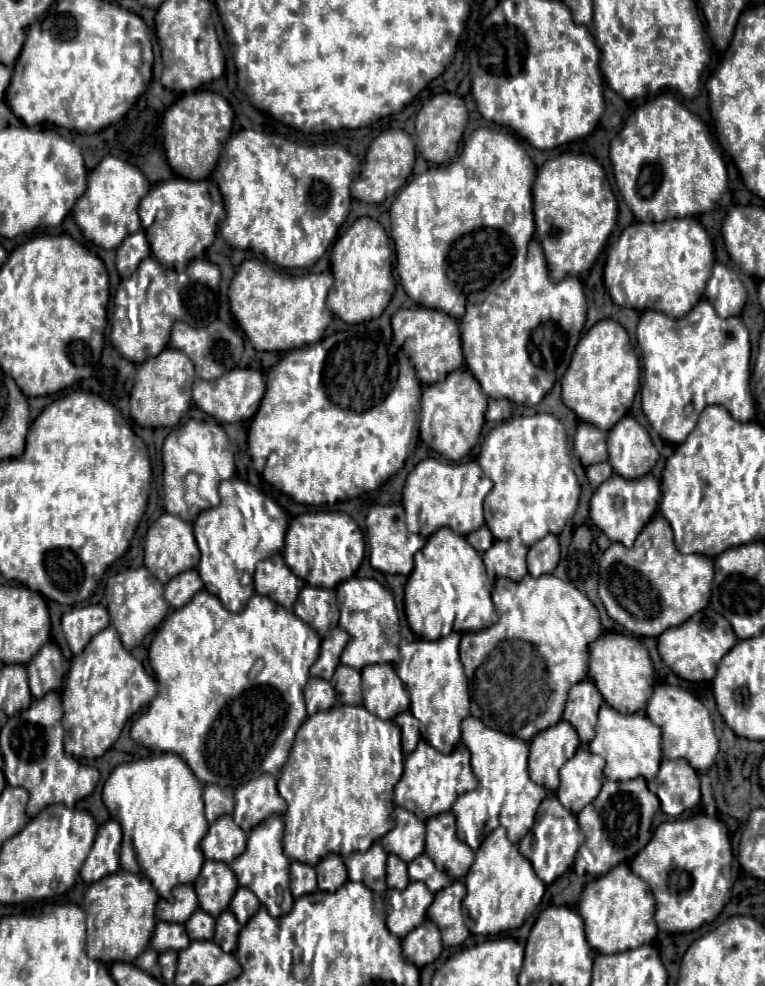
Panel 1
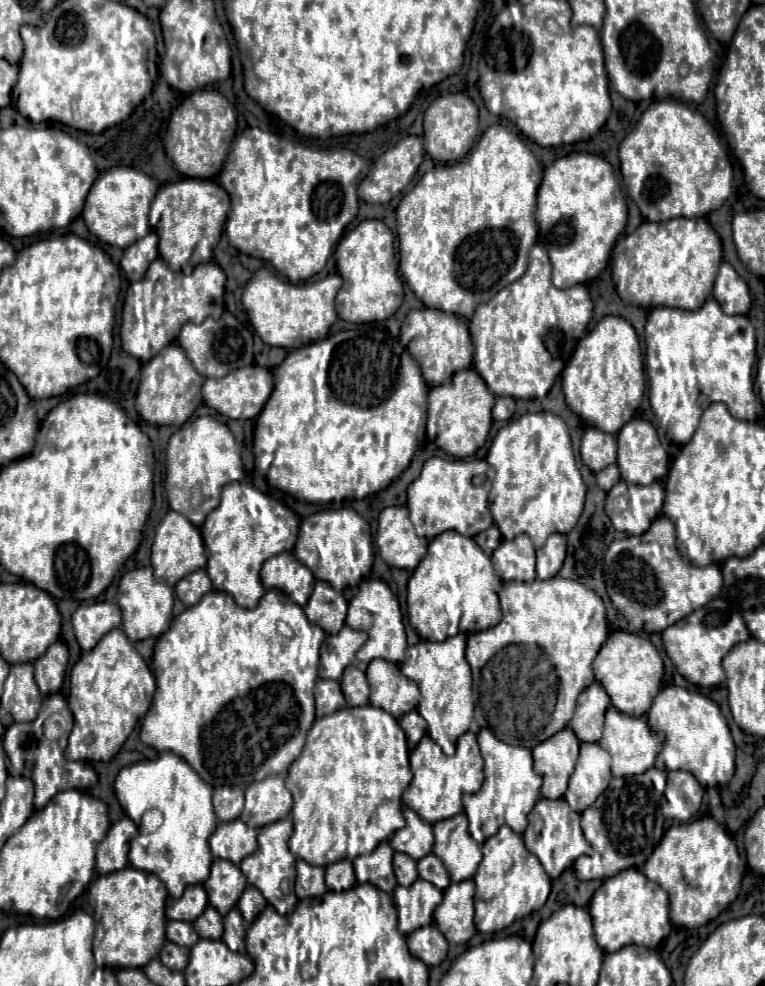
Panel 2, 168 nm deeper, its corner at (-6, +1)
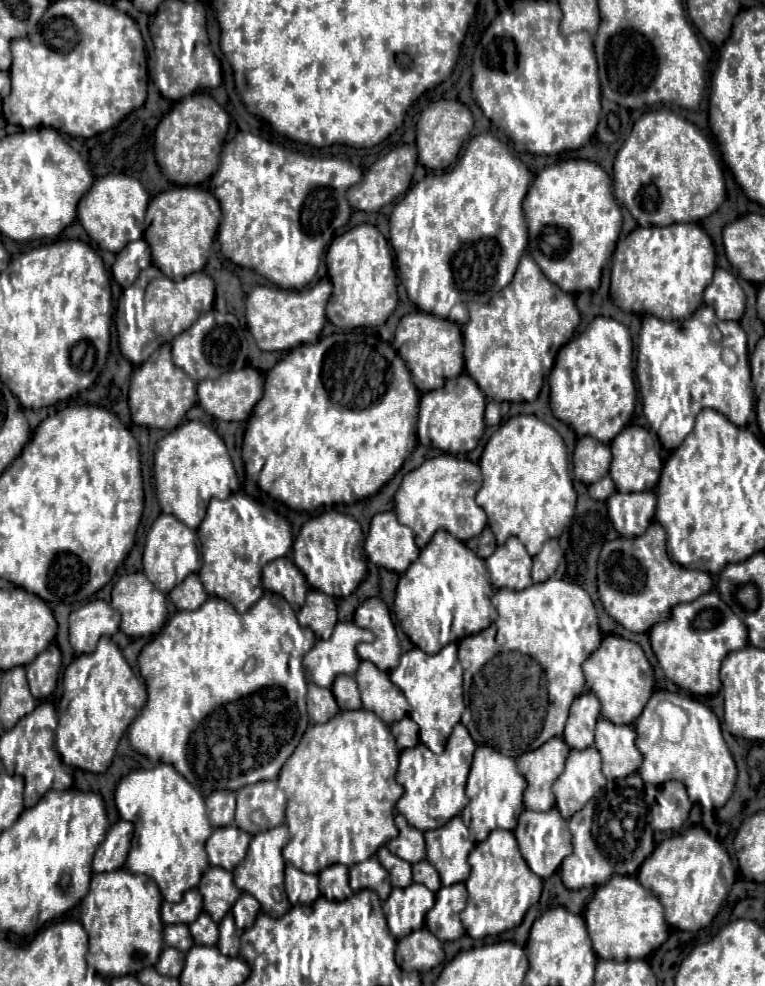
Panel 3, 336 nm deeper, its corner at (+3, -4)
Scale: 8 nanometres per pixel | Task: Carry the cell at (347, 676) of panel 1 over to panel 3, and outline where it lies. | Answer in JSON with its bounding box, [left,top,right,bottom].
[332,675,362,709]

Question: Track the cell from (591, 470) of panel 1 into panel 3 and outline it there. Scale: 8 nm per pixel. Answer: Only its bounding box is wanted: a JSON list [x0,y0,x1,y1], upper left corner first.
[588,475,616,501]

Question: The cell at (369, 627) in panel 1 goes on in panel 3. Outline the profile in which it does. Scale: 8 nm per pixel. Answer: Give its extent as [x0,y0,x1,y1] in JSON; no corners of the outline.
[354,597,400,671]

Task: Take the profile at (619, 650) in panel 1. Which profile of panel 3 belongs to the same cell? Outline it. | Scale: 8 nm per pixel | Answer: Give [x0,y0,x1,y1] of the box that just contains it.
[584,635,654,725]

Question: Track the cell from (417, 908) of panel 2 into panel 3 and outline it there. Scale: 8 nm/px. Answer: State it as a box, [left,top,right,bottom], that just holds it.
[382,883,434,939]

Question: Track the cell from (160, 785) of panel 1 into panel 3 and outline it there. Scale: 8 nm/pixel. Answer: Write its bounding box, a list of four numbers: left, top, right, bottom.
[114,763,212,903]

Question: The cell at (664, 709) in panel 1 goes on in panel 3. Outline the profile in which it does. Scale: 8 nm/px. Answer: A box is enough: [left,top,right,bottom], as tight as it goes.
[634,691,736,807]

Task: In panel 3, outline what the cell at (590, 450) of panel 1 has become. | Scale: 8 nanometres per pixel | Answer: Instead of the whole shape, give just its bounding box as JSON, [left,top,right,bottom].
[572,437,612,485]

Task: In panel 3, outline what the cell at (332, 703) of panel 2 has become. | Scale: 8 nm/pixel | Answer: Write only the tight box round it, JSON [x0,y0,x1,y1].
[306,683,338,723]

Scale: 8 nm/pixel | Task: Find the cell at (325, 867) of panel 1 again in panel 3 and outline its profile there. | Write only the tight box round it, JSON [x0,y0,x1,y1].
[318,865,354,901]

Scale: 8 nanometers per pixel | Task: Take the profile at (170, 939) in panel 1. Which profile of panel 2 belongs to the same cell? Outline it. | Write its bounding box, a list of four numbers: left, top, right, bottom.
[167,920,199,946]

